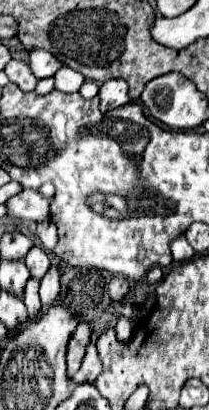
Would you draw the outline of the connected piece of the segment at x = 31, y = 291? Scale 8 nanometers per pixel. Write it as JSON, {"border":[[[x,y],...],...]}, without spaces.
{"border":[[[30,278],[24,290],[24,304],[28,308],[28,316],[30,320],[36,320],[38,312],[40,312],[40,298],[38,298],[38,286],[40,282],[36,278]]]}

